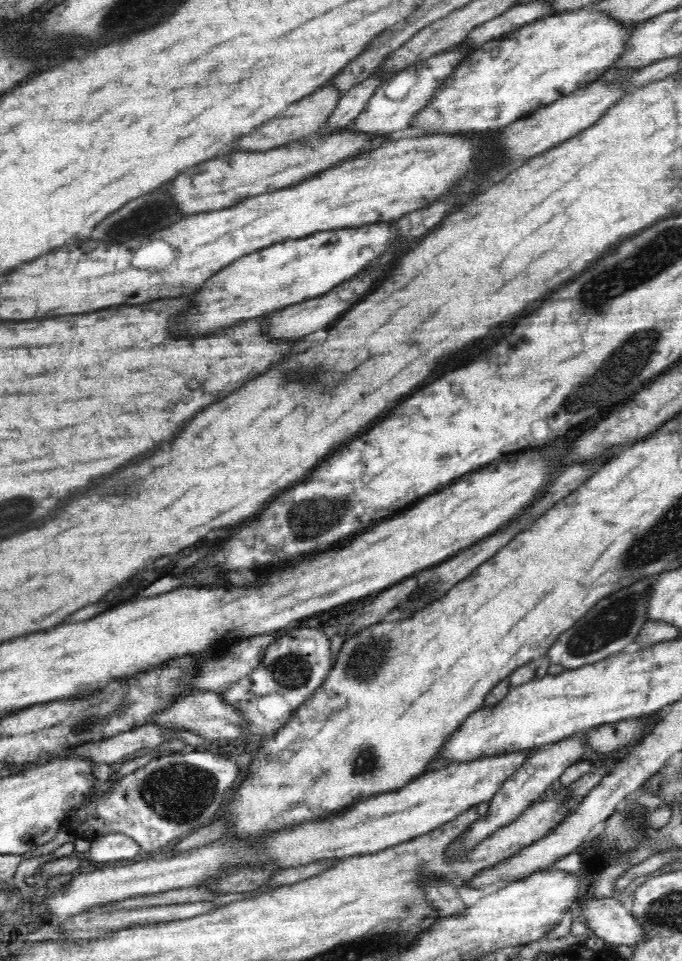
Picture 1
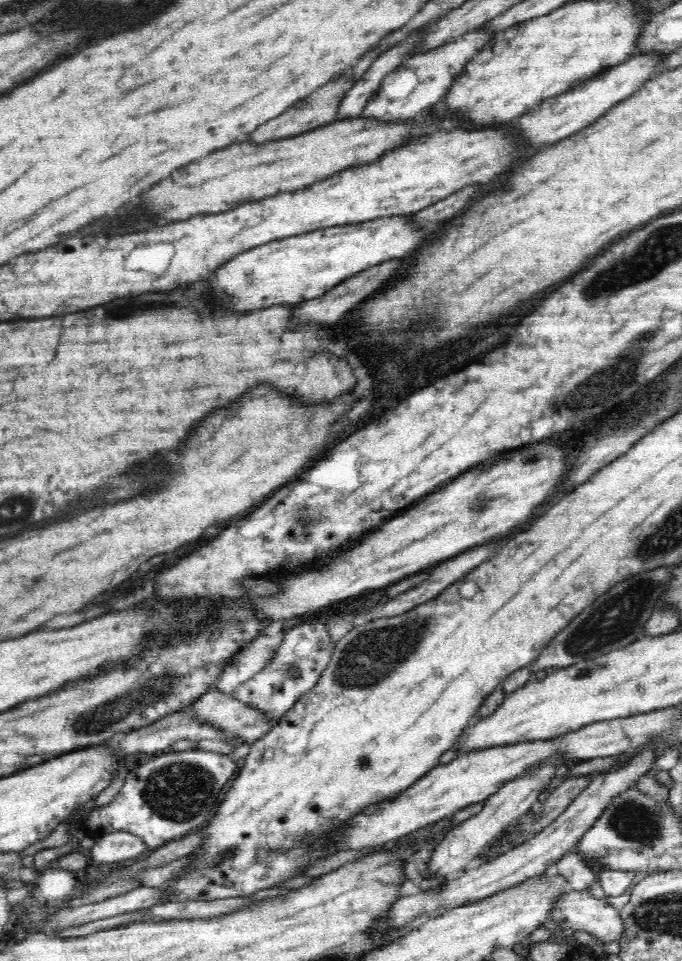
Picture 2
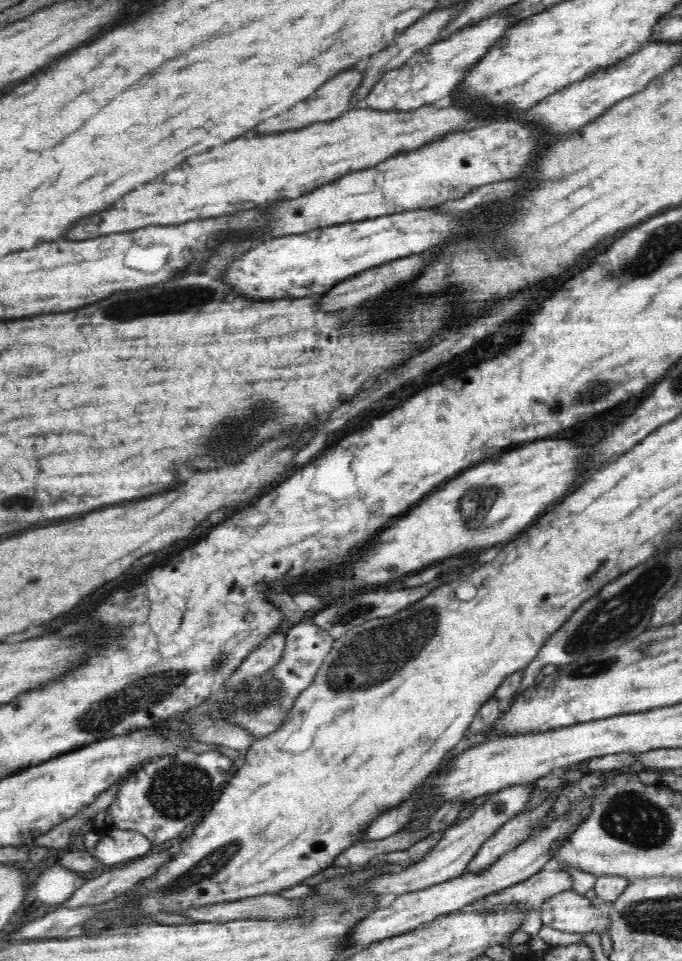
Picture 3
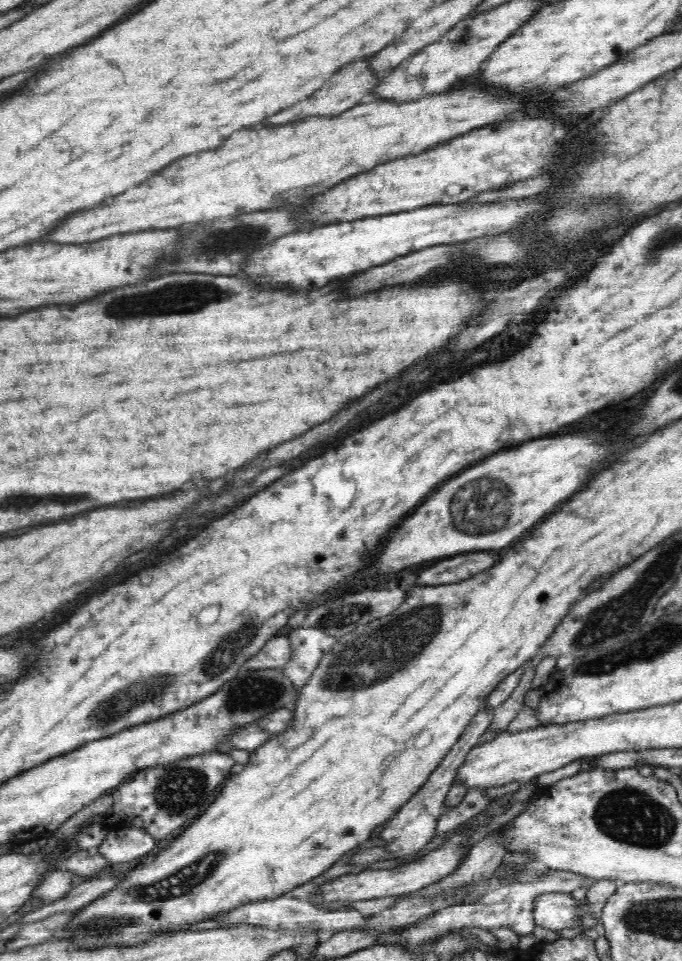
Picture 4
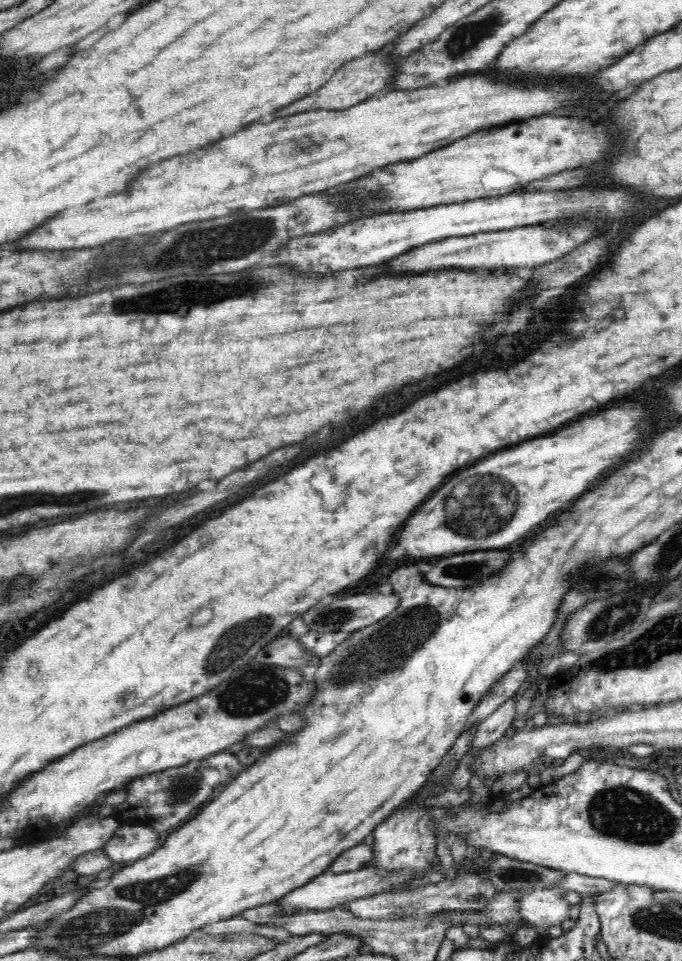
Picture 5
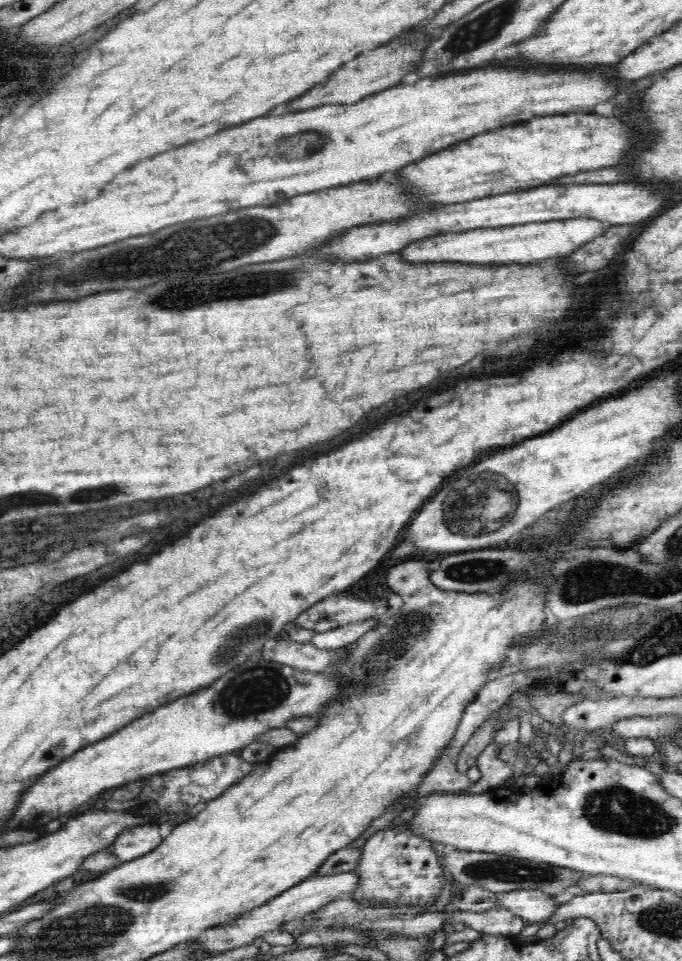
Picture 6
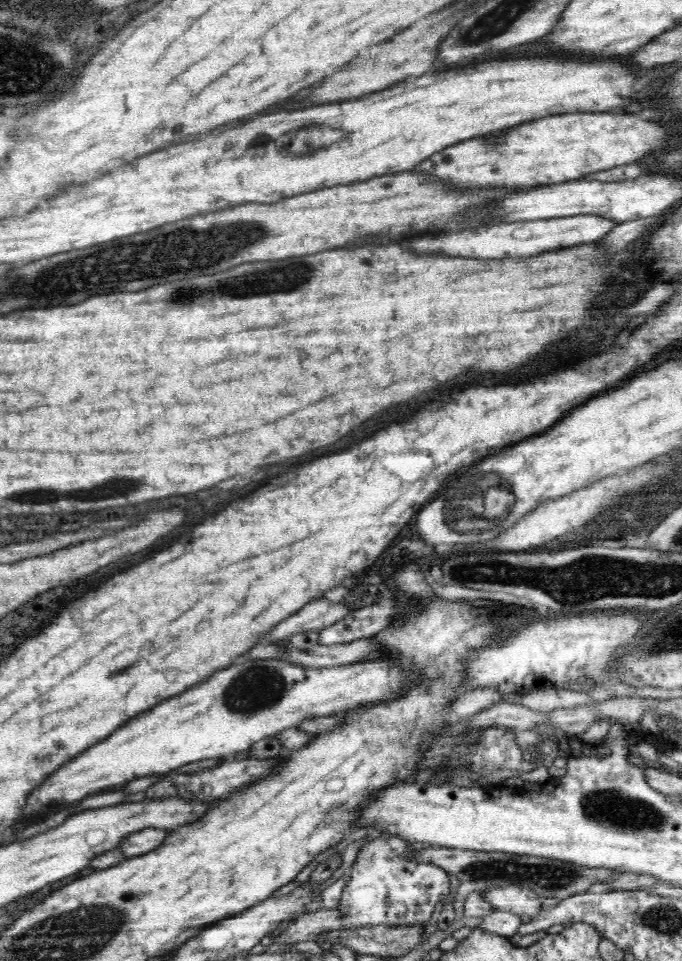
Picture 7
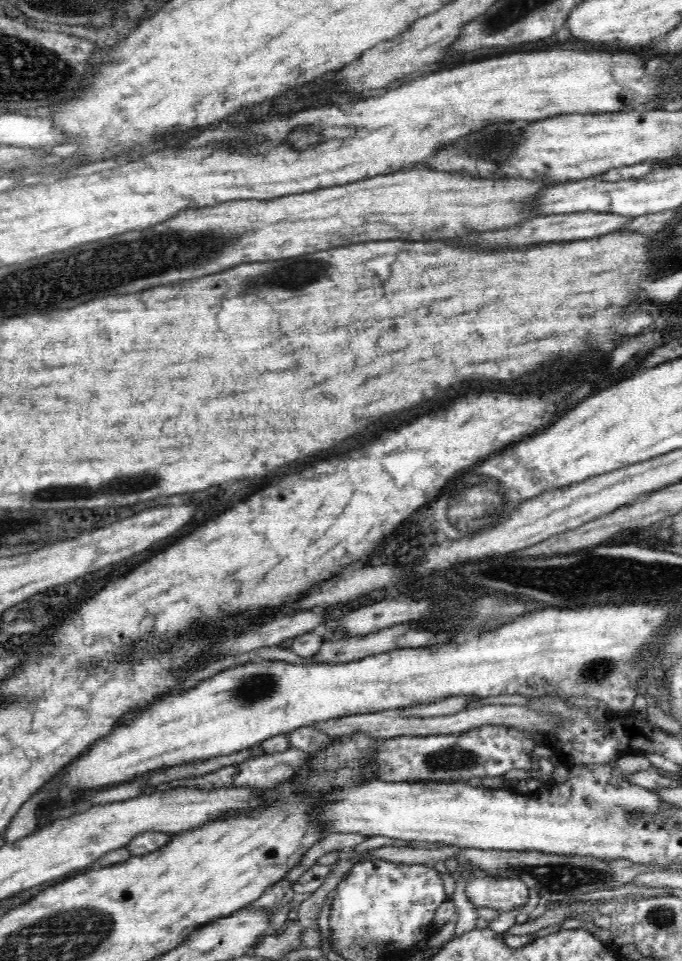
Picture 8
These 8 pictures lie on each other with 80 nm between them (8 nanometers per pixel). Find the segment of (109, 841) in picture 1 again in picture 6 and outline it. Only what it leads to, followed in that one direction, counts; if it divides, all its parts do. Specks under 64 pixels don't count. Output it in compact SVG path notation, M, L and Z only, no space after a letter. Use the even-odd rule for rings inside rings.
M156 824L134 826L120 832L120 836L111 845L119 863L132 862L149 854L163 842L160 827Z

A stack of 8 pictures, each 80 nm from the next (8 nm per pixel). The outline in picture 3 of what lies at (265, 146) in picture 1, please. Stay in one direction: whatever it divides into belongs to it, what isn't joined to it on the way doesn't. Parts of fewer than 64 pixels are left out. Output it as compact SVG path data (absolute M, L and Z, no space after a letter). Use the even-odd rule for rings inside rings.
M344 70L338 76L334 76L332 80L328 80L328 84L320 86L308 100L302 100L300 104L296 104L294 108L290 108L288 112L282 112L280 116L274 116L270 120L264 120L262 124L256 126L258 132L280 132L280 130L294 130L308 126L315 122L326 122L334 120L342 116L352 106L352 94L360 88L362 84L363 70Z

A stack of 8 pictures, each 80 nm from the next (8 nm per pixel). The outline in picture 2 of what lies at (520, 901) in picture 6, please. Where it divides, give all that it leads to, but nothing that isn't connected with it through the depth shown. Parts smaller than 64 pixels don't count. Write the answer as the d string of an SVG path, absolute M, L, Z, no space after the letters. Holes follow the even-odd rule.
M588 890L571 891L564 893L556 899L552 916L550 916L550 926L562 931L573 932L584 930L593 934L598 940L605 942L616 942L625 931L624 922L620 919L620 911L616 911L610 904L602 898L595 898Z

